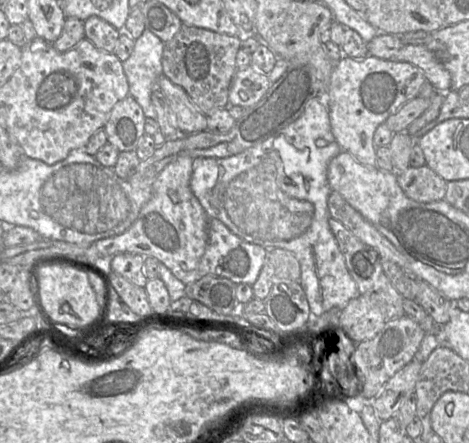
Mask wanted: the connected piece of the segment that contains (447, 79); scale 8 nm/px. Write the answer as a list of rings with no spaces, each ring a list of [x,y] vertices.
[[[404,45],[392,58],[418,67],[437,92],[451,90],[451,76],[439,59],[425,45]]]

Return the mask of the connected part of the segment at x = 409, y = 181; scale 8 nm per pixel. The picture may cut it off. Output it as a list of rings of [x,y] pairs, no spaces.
[[[427,165],[396,173],[400,188],[405,195],[420,203],[440,201],[445,198],[447,182]]]

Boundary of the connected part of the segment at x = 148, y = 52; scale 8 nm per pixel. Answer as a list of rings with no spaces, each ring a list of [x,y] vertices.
[[[147,28],[134,41],[131,55],[122,62],[128,81],[129,96],[140,105],[146,118],[156,119],[151,93],[162,75],[164,42]]]

